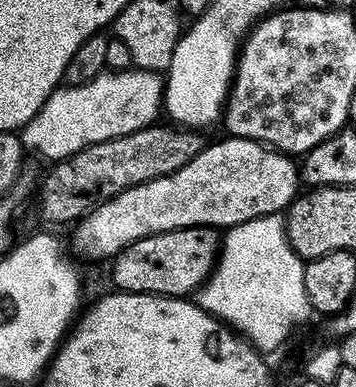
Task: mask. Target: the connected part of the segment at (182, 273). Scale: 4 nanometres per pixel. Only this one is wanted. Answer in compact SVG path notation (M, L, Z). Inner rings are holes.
M194 226L181 228L173 232L161 232L148 238L129 244L121 253L115 255L111 266L111 282L116 291L125 294L166 294L168 298L187 298L194 295L199 287L210 278L215 271L215 263L219 261L221 234L213 226Z

